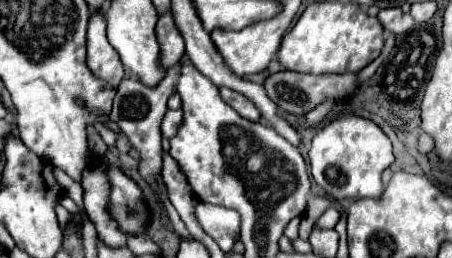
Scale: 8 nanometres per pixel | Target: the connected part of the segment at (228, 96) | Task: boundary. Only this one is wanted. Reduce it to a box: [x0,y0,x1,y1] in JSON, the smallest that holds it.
[220,88,260,122]

